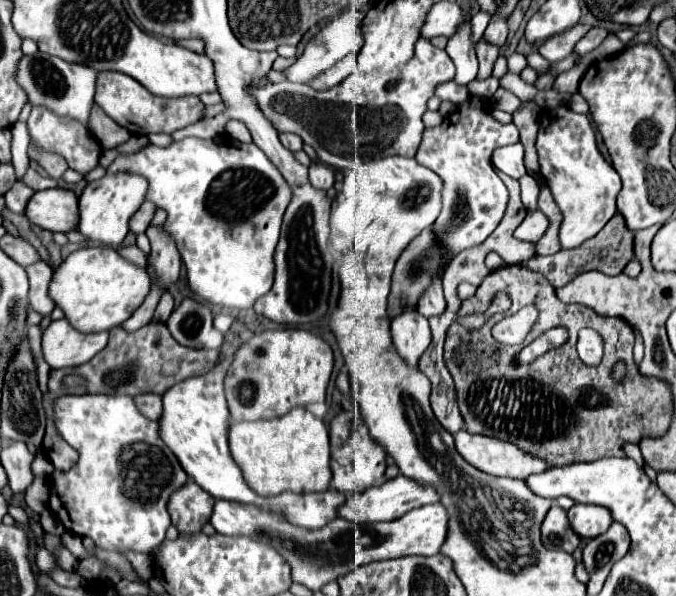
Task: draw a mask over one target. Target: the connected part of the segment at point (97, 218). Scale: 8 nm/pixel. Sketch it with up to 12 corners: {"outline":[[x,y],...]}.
{"outline":[[107,173],[79,197],[77,231],[121,249],[147,181]]}

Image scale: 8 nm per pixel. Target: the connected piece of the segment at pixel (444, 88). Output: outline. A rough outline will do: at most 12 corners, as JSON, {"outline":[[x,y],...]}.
{"outline":[[453,81],[435,87],[435,97],[442,101],[463,103],[467,87]]}

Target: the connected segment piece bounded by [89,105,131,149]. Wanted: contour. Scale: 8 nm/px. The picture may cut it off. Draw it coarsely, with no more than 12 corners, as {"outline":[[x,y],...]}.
{"outline":[[91,109],[89,127],[101,149],[123,145],[129,131],[107,117]]}

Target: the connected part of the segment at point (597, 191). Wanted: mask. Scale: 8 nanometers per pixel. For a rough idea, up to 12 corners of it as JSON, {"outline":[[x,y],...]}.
{"outline":[[541,117],[539,171],[579,247],[617,213],[621,177],[589,117]]}

